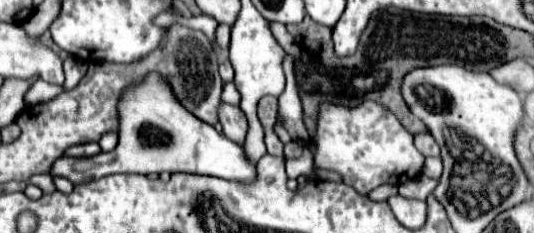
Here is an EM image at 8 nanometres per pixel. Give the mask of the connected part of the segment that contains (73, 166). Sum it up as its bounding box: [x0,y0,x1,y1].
[51,77,257,183]

